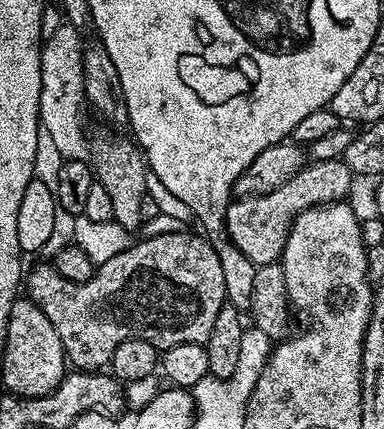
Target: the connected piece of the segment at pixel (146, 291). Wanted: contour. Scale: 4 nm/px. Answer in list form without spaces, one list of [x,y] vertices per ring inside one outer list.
[[[172,228],[169,234],[133,241],[124,251],[97,265],[95,274],[85,283],[71,282],[52,264],[36,266],[29,274],[27,271],[26,296],[46,312],[46,320],[54,324],[54,332],[58,332],[58,340],[62,340],[65,359],[71,365],[73,362],[77,371],[103,371],[122,340],[146,340],[146,344],[154,344],[160,352],[174,348],[174,344],[207,343],[210,328],[214,328],[214,320],[218,320],[218,312],[226,304],[226,276],[222,276],[219,249],[211,246],[207,237],[183,234],[180,230],[183,229]]]

